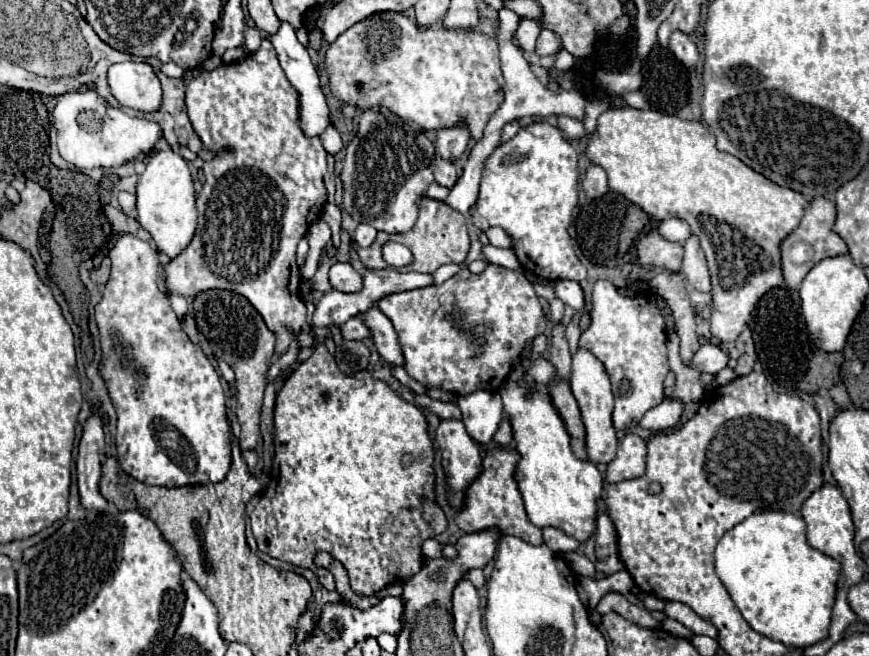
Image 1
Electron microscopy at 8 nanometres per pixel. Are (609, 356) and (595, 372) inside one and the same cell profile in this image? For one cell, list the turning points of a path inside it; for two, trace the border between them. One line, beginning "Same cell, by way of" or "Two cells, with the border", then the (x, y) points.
Two cells, with the border (579, 347), (588, 348), (604, 364), (604, 368), (608, 372), (615, 400), (612, 420), (614, 428), (619, 433)

